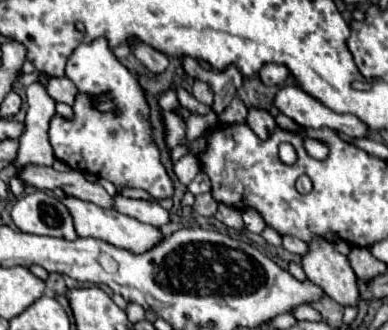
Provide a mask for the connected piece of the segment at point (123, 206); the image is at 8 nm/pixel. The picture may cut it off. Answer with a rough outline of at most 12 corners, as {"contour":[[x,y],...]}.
{"contour":[[114,198],[114,210],[152,226],[168,222],[168,210],[156,202]]}

